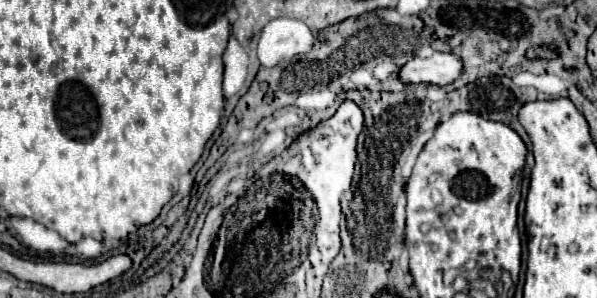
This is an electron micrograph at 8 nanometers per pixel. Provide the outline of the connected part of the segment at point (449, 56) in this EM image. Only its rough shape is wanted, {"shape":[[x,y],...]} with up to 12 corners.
{"shape":[[434,51],[400,69],[404,83],[450,85],[462,75],[462,59]]}

